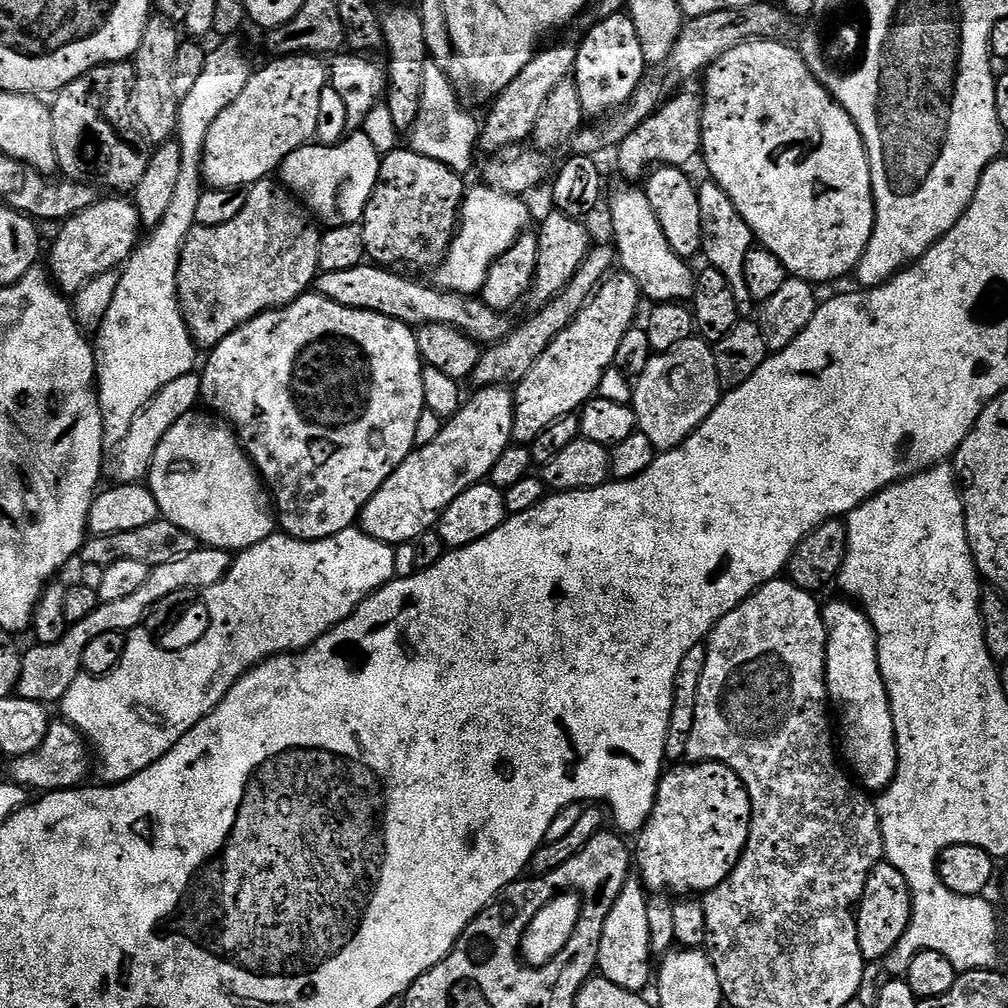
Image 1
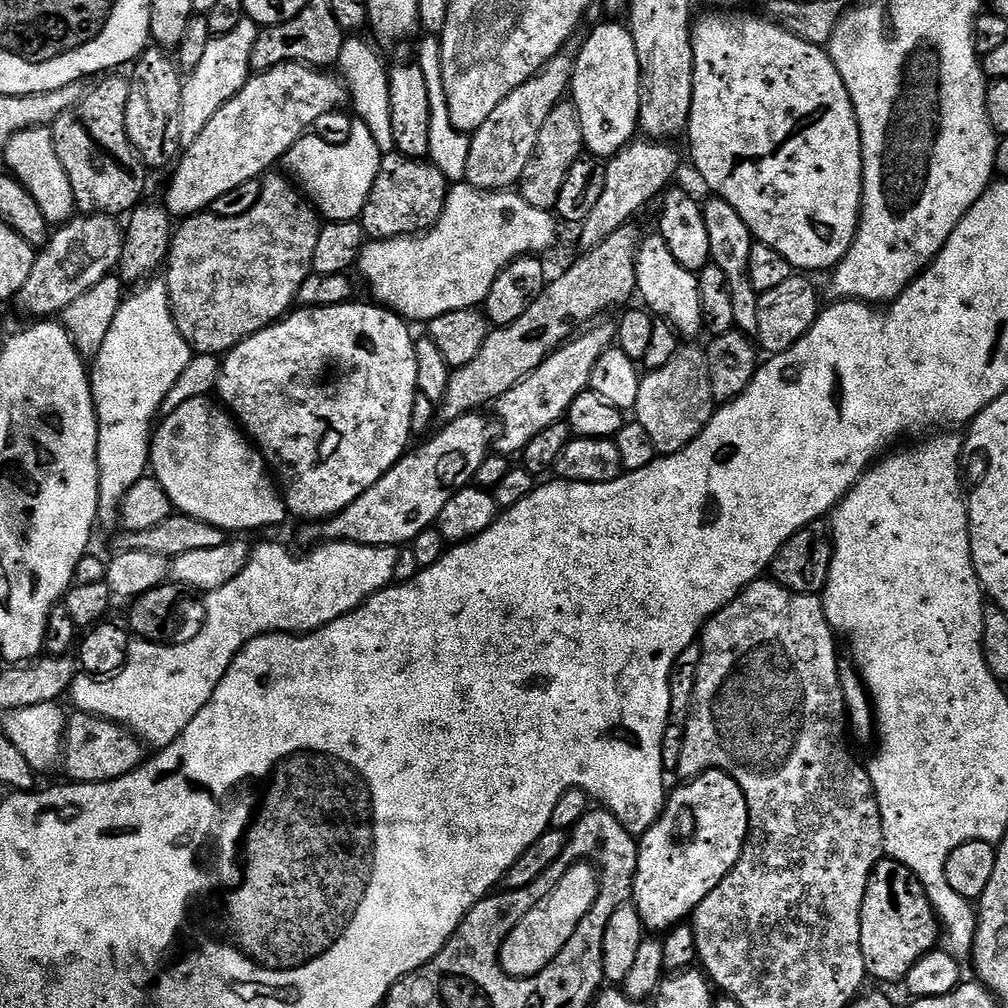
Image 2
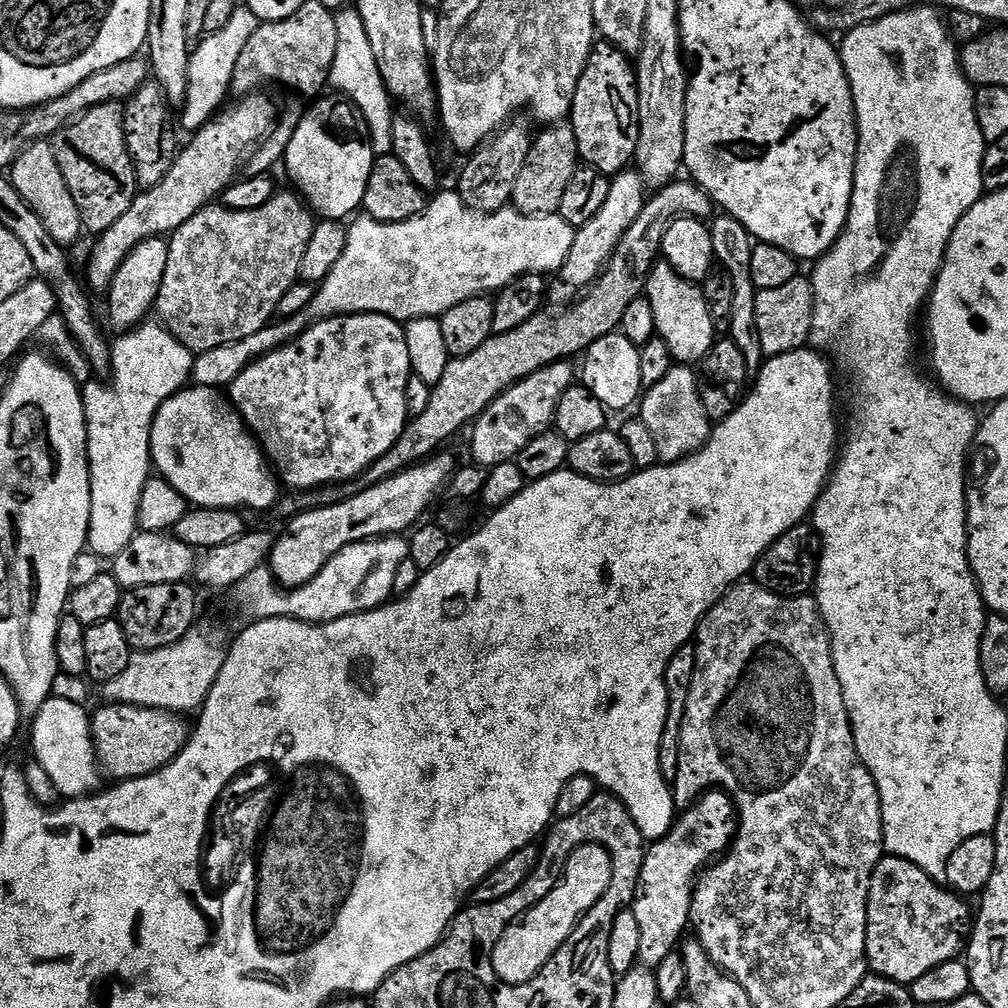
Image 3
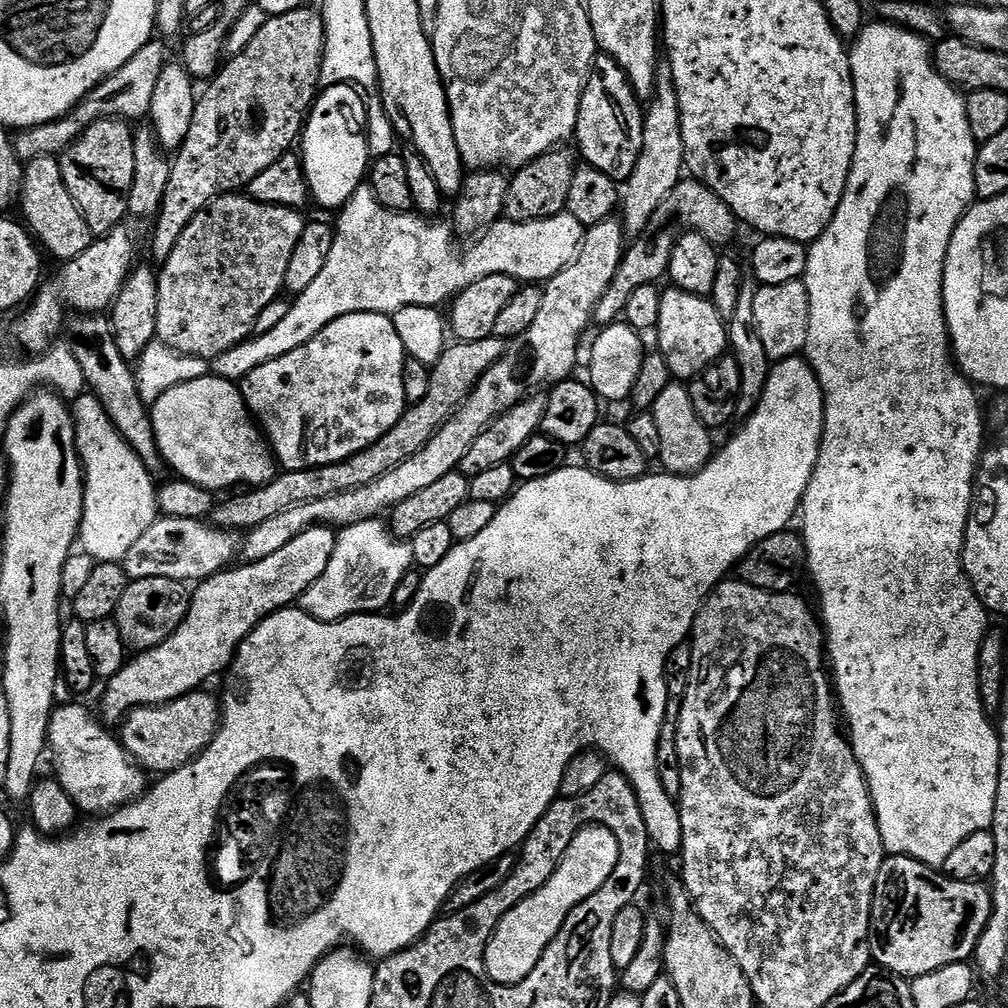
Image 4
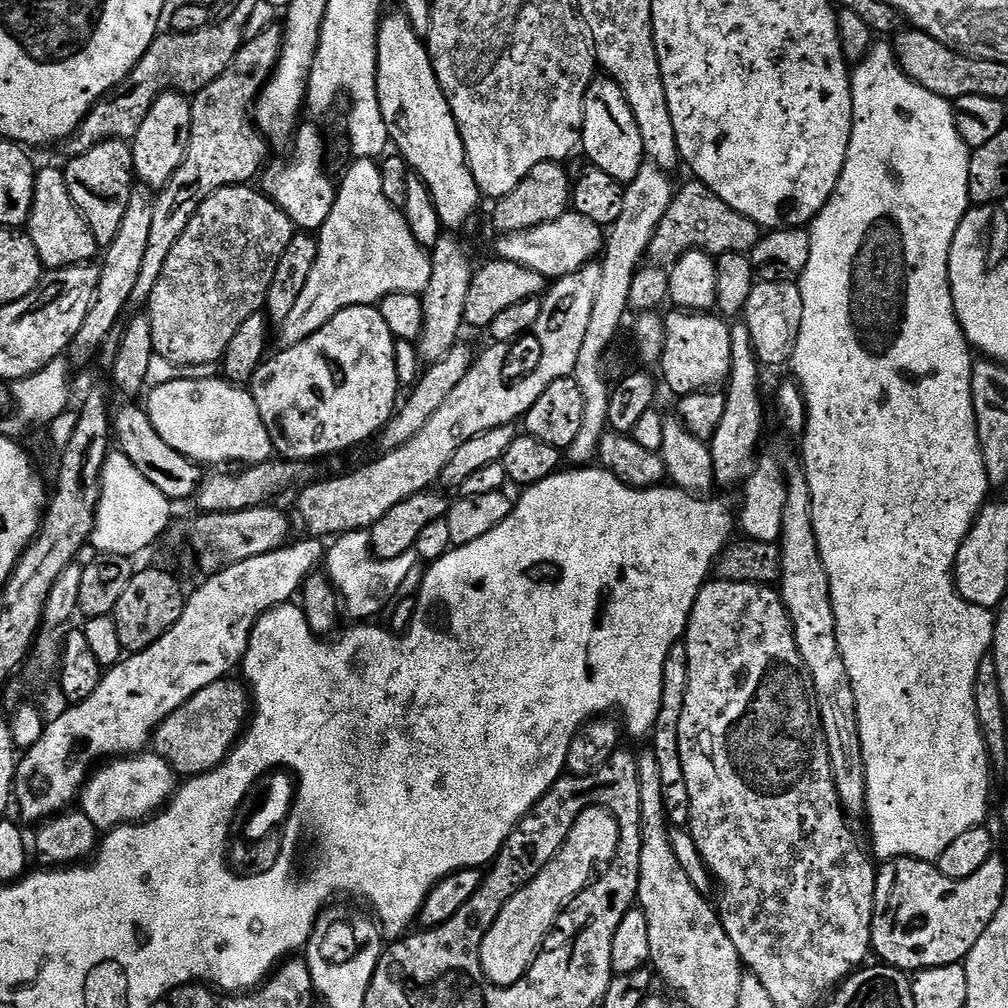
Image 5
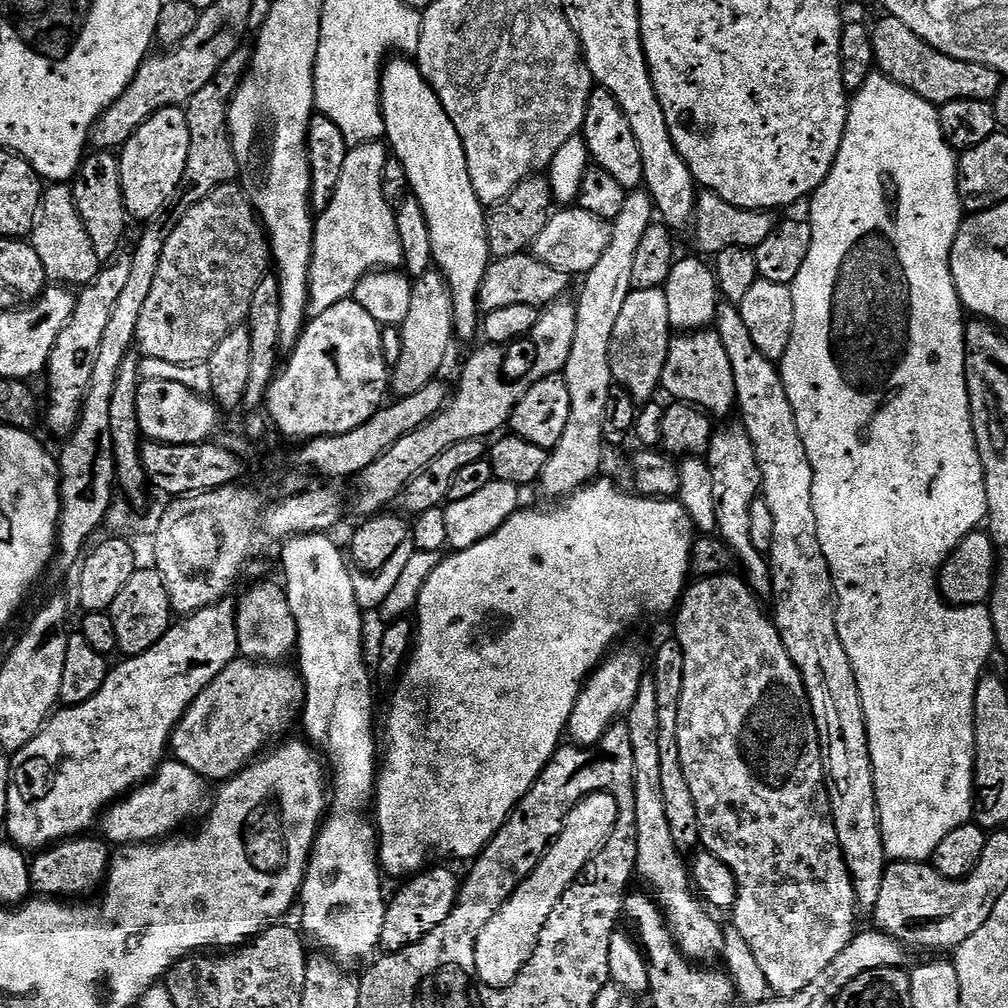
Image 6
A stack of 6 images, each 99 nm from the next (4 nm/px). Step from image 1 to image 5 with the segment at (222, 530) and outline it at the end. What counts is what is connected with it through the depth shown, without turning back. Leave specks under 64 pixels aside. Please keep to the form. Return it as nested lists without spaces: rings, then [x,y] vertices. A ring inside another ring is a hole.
[[[223,378],[166,380],[157,383],[147,396],[146,411],[154,430],[166,445],[197,464],[209,466],[241,460],[241,465],[251,466],[273,459],[266,422],[262,422],[262,414],[258,414],[258,406],[247,387],[229,384]]]

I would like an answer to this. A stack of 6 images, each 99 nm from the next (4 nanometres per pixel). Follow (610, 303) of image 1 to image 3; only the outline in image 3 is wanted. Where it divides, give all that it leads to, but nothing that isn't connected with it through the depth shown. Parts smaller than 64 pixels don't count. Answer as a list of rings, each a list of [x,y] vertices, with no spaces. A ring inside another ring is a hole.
[[[568,362],[549,364],[548,367],[530,374],[525,380],[520,380],[505,390],[471,425],[472,456],[479,467],[491,469],[502,462],[510,462],[519,454],[538,434],[549,431],[556,418],[556,407],[577,379],[578,372],[572,369]]]

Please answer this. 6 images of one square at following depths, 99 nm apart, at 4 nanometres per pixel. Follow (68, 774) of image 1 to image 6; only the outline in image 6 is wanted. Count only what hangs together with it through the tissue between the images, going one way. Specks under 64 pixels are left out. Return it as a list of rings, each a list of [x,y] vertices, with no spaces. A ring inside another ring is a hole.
[[[237,658],[215,676],[194,698],[194,702],[184,711],[184,716],[172,731],[170,752],[190,770],[194,770],[205,781],[223,782],[231,780],[237,772],[249,767],[252,759],[263,753],[273,743],[275,736],[284,732],[284,727],[292,720],[292,711],[297,711],[302,700],[302,680],[297,669],[283,668],[280,662],[257,662],[251,658]]]

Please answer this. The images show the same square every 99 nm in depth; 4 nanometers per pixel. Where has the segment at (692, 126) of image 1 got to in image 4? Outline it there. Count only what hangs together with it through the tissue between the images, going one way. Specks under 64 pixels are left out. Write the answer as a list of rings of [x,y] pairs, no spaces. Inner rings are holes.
[[[609,218],[585,231],[579,254],[570,266],[560,271],[554,279],[543,285],[543,300],[538,315],[528,333],[526,341],[534,354],[531,381],[535,384],[560,383],[569,379],[578,360],[578,344],[582,330],[591,323],[595,311],[616,277],[617,268],[623,260],[626,248],[626,233],[623,223]]]

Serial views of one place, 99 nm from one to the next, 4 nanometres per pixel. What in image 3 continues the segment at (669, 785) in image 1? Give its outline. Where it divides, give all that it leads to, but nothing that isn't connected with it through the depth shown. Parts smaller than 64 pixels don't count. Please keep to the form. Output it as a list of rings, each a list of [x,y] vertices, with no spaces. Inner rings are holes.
[[[723,790],[705,792],[685,812],[688,813],[685,816],[683,813],[662,839],[647,845],[640,890],[630,909],[634,918],[638,918],[639,963],[653,970],[662,958],[677,951],[683,932],[690,928],[692,895],[696,892],[698,877],[714,858],[727,853],[738,831],[736,801]]]

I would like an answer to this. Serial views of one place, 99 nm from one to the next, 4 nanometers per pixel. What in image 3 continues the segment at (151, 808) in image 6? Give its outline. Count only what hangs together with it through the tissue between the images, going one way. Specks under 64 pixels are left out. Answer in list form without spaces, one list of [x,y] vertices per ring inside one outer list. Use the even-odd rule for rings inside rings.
[[[53,694],[35,716],[31,717],[30,724],[35,763],[40,764],[46,774],[50,774],[61,797],[93,795],[101,787],[102,769],[92,741],[92,717],[89,709],[84,709],[76,700],[67,700],[64,696]]]

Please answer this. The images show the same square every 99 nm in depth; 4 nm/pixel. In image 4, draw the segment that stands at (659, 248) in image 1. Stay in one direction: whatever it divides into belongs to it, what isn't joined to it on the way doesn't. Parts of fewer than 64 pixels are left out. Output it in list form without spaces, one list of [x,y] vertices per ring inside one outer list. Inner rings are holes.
[[[675,286],[665,287],[660,297],[662,310],[654,329],[654,337],[660,343],[658,351],[666,358],[666,366],[670,366],[677,381],[691,382],[729,351],[728,325],[709,297],[690,294]]]

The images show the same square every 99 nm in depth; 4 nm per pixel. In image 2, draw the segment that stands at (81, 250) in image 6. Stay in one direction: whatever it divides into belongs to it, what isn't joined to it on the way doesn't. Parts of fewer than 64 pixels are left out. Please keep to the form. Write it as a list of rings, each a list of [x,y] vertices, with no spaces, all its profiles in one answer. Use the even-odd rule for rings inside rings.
[[[31,128],[22,134],[10,138],[6,150],[2,153],[3,167],[15,176],[19,184],[38,202],[38,210],[42,210],[42,218],[46,218],[49,226],[63,226],[77,215],[74,189],[70,187],[70,178],[66,175],[66,166],[62,166],[62,158],[58,158],[58,150],[54,150],[54,138],[51,128]]]

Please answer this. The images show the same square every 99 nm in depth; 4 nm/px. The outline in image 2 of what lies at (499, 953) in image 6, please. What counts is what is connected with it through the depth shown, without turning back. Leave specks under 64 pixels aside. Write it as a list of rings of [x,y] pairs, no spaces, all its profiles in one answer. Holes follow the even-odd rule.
[[[581,862],[566,870],[560,885],[537,908],[530,910],[530,914],[526,914],[526,918],[522,918],[522,922],[518,922],[518,926],[514,926],[514,930],[510,930],[510,934],[504,939],[500,947],[500,964],[504,968],[504,973],[513,978],[527,978],[536,976],[542,969],[547,968],[549,962],[564,949],[566,942],[572,940],[574,930],[578,930],[582,918],[586,918],[589,910],[595,908],[599,893],[600,877],[593,865]]]

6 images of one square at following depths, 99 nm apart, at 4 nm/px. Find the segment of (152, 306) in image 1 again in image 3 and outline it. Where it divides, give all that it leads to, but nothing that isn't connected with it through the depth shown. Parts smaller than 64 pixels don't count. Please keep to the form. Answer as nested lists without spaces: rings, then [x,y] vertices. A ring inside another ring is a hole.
[[[237,6],[234,10],[233,17],[230,18],[230,22],[226,22],[226,26],[222,26],[222,30],[207,33],[207,35],[199,41],[201,44],[198,45],[197,48],[195,45],[195,47],[191,49],[188,58],[188,93],[182,105],[182,111],[184,111],[184,120],[182,116],[183,131],[185,128],[188,134],[199,132],[201,128],[205,128],[206,125],[209,124],[213,116],[217,115],[217,113],[225,107],[226,101],[224,101],[224,99],[230,96],[232,92],[234,66],[238,66],[238,57],[241,56],[246,42],[250,42],[250,37],[254,34],[254,30],[258,30],[261,23],[262,21],[260,21],[247,6]],[[145,322],[132,332],[125,332],[112,344],[110,381],[83,385],[86,430],[88,431],[88,465],[92,497],[87,547],[95,556],[115,558],[122,554],[138,533],[138,504],[146,482],[153,475],[152,427],[158,410],[174,394],[178,394],[192,378],[194,353],[178,342],[159,322]]]

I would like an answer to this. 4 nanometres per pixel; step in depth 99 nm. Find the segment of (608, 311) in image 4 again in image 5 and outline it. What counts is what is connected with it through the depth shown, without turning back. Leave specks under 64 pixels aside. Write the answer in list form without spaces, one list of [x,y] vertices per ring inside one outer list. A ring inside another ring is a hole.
[[[691,183],[675,189],[666,214],[662,214],[654,230],[654,238],[650,238],[647,259],[656,266],[671,266],[693,250],[706,252],[713,258],[731,252],[751,253],[762,235],[760,225],[726,206],[726,202],[722,202],[722,198],[718,198],[718,194],[714,194],[705,184]]]

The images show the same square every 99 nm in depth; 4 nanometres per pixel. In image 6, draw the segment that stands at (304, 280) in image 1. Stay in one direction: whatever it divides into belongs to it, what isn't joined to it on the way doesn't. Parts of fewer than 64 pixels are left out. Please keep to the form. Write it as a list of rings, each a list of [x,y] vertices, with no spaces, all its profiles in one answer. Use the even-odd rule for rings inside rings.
[[[239,183],[223,184],[207,192],[193,208],[173,223],[160,255],[150,296],[138,318],[135,347],[141,357],[175,364],[204,364],[214,354],[214,346],[245,323],[250,298],[258,282],[270,268],[270,249],[264,225]]]

